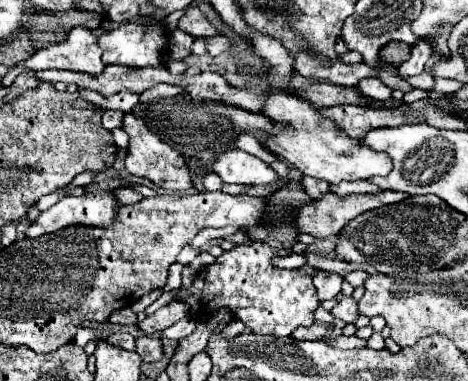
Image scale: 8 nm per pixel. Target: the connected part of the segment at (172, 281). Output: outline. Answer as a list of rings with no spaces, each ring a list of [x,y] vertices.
[[[174,263],[170,266],[168,271],[168,280],[163,287],[164,292],[168,292],[174,289],[178,289],[181,286],[181,272],[186,265],[180,263]]]

